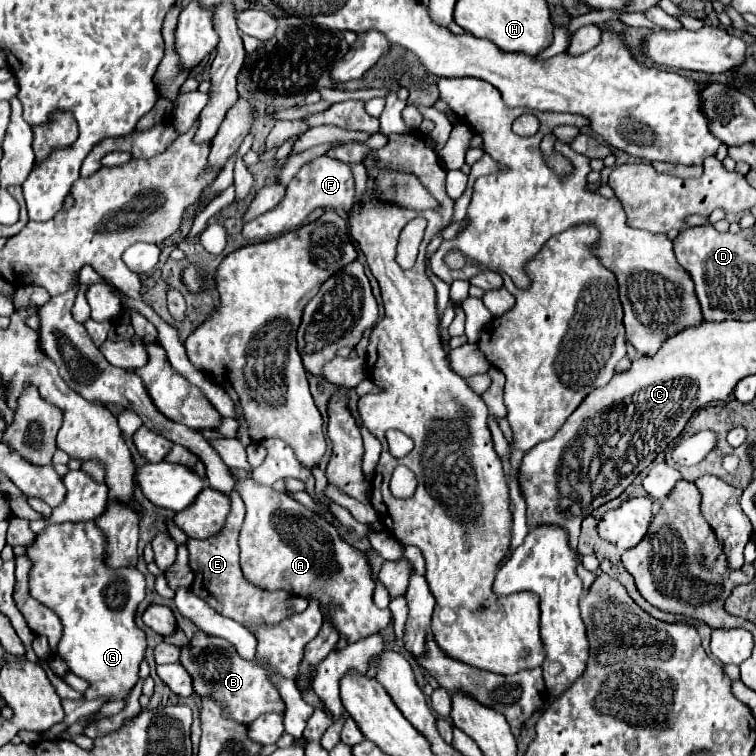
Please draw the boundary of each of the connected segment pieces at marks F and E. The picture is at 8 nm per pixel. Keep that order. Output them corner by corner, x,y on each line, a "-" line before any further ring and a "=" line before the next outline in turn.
323,155
323,157
311,159
309,163
305,163
299,169
299,173
291,179
291,183
287,185
285,199
271,211
245,223
243,235
249,241
265,241
265,239
271,239
271,237
277,237
277,235
297,229
303,223
303,219
317,207
347,213
353,209
353,205
355,205
355,179
351,173
351,165
=
231,493
231,513
227,517
225,529
217,537
209,537
205,541
189,539
187,547
189,547
191,569
195,571
195,583
191,587
193,593
197,593
203,601
207,601
217,613
253,631
259,625
277,625
283,619
291,617
295,613
291,607
295,593
285,591
285,589
277,589
277,591
261,589
259,585
245,579
239,565
239,545
237,545
243,517
245,517
245,503
241,501
241,497
237,497
237,493

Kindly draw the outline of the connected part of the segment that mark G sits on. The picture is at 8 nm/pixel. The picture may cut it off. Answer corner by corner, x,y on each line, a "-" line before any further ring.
95,521
47,525
25,555
31,561
29,593
53,609
63,623
59,657
77,677
89,681
83,697
125,699
139,679
139,663
147,647
145,631
135,623
137,607
145,599
143,573
137,567
107,567
107,539

